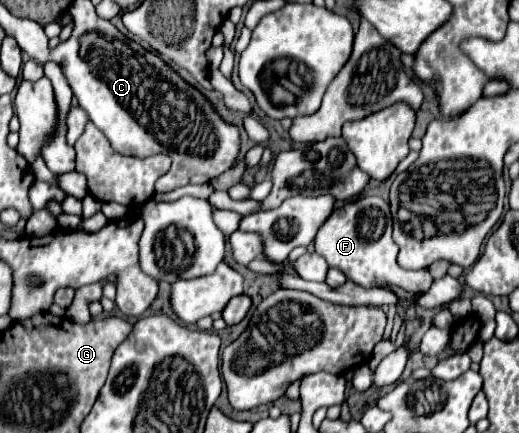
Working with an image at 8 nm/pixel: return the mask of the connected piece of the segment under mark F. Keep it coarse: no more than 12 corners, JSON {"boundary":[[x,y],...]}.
{"boundary":[[373,196],[337,208],[315,252],[361,288],[427,292],[397,266],[391,212]]}

